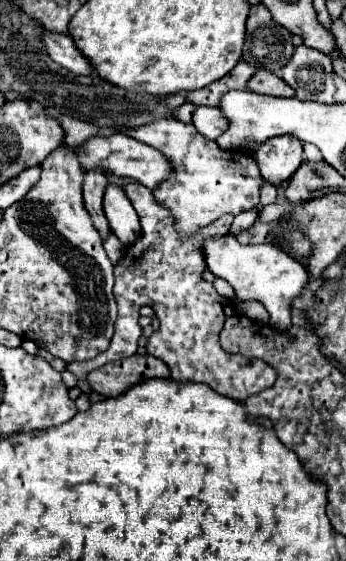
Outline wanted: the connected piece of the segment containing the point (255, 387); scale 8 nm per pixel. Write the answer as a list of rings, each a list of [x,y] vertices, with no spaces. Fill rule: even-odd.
[[[128,184],[124,186],[124,192],[130,198],[134,210],[140,214],[142,238],[130,246],[136,250],[130,250],[128,256],[122,258],[114,268],[114,296],[118,302],[114,336],[110,348],[104,350],[104,354],[98,354],[88,362],[70,362],[68,370],[76,378],[84,378],[98,366],[132,356],[142,334],[142,328],[138,324],[140,308],[150,306],[160,320],[160,328],[150,336],[148,354],[168,364],[172,380],[206,384],[218,394],[224,394],[236,402],[244,402],[248,396],[272,386],[276,382],[276,370],[272,370],[272,366],[268,366],[264,360],[248,358],[242,354],[228,354],[222,350],[218,334],[226,318],[236,314],[236,306],[232,300],[220,296],[210,282],[202,280],[206,264],[200,244],[204,238],[228,234],[234,216],[224,214],[216,222],[208,224],[204,230],[182,238],[174,226],[170,210],[154,200],[152,190],[144,188],[142,184]]]

